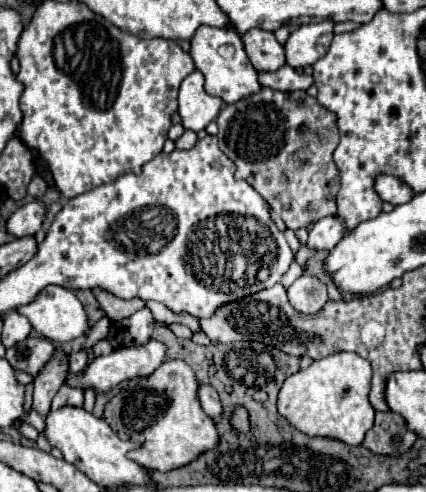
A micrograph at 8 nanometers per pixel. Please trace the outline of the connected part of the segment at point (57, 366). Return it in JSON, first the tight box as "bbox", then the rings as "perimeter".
{"bbox":[33,350,67,416],"perimeter":[[[57,350],[55,356],[45,364],[45,368],[39,372],[35,380],[35,390],[33,390],[33,410],[45,416],[51,406],[51,398],[55,392],[63,386],[63,380],[67,376],[67,356]]]}

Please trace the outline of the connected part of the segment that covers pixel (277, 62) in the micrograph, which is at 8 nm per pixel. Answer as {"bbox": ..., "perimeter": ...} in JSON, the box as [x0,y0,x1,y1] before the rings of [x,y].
{"bbox":[243,28,285,72],"perimeter":[[[253,28],[243,34],[243,44],[257,72],[275,72],[285,64],[283,46],[275,40],[273,32]]]}

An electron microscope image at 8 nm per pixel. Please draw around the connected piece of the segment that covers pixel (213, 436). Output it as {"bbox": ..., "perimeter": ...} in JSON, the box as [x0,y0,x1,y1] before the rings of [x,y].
{"bbox":[105,360,219,472],"perimeter":[[[169,360],[163,362],[151,376],[137,378],[137,388],[131,388],[129,384],[111,398],[105,408],[107,424],[119,438],[141,444],[141,448],[129,452],[131,460],[149,470],[169,472],[197,460],[201,452],[213,450],[219,444],[215,422],[203,412],[197,388],[199,382],[195,372],[183,360]]]}

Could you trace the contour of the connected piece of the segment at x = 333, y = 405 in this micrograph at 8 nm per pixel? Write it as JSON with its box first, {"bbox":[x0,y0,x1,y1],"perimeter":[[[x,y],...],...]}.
{"bbox":[277,352,375,446],"perimeter":[[[337,352],[315,360],[309,368],[299,370],[283,382],[277,400],[279,414],[307,436],[327,436],[349,446],[359,446],[375,416],[375,408],[369,402],[371,378],[371,364],[355,352]]]}

